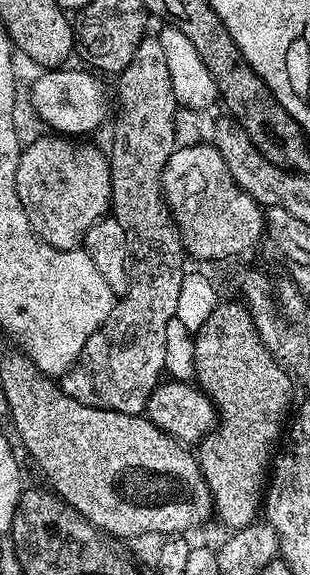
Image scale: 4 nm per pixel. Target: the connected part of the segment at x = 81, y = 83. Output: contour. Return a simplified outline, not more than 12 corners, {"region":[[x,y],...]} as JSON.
{"region":[[91,71],[40,72],[35,113],[59,135],[91,133],[107,93]]}

